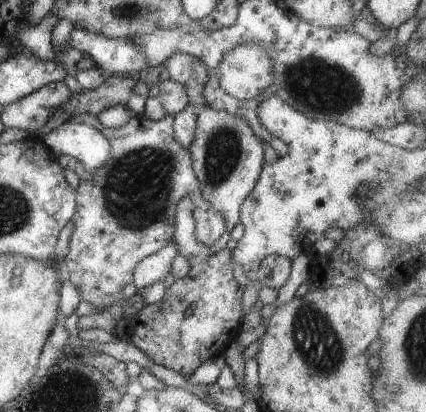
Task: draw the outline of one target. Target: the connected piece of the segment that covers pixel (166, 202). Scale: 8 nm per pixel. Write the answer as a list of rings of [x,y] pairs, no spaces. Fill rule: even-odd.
[[[90,113],[75,114],[70,121],[88,124],[99,130],[109,140],[110,156],[94,172],[87,171],[74,157],[65,154],[57,157],[62,168],[72,169],[80,179],[76,189],[76,214],[72,219],[75,229],[68,243],[69,253],[63,258],[60,267],[64,276],[79,291],[80,301],[86,300],[97,310],[108,310],[123,303],[121,290],[125,285],[134,282],[136,265],[147,256],[159,253],[175,240],[175,208],[183,197],[189,195],[192,199],[196,221],[194,237],[202,246],[212,246],[223,235],[226,219],[203,199],[189,148],[183,147],[175,139],[174,119],[171,114],[167,114],[161,120],[151,120],[144,114],[136,114],[128,123],[116,128],[105,127],[97,116]]]

